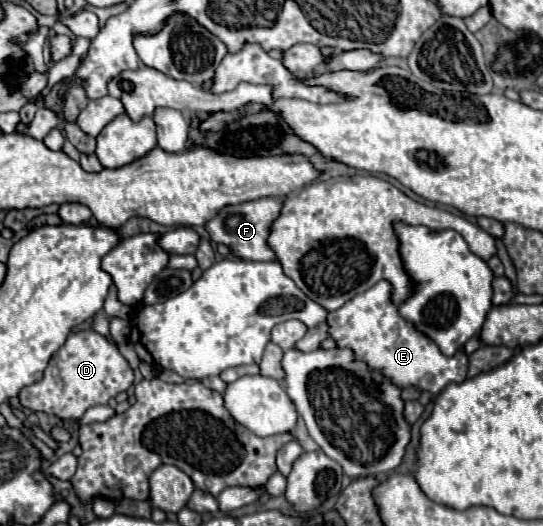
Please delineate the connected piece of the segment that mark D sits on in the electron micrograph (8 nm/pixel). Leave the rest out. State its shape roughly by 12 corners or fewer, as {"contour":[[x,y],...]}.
{"contour":[[97,331],[71,333],[43,379],[33,413],[77,421],[129,389],[133,371]]}

